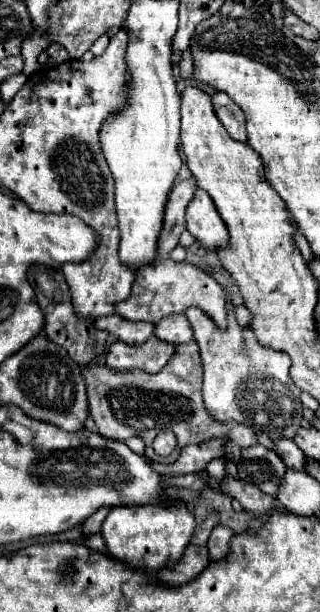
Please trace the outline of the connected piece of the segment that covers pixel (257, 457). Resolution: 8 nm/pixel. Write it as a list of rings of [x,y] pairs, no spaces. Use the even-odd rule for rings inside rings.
[[[263,445],[241,449],[239,477],[241,481],[259,487],[263,493],[275,497],[279,491],[279,485],[283,483],[285,471],[287,471],[287,465],[275,451]]]

